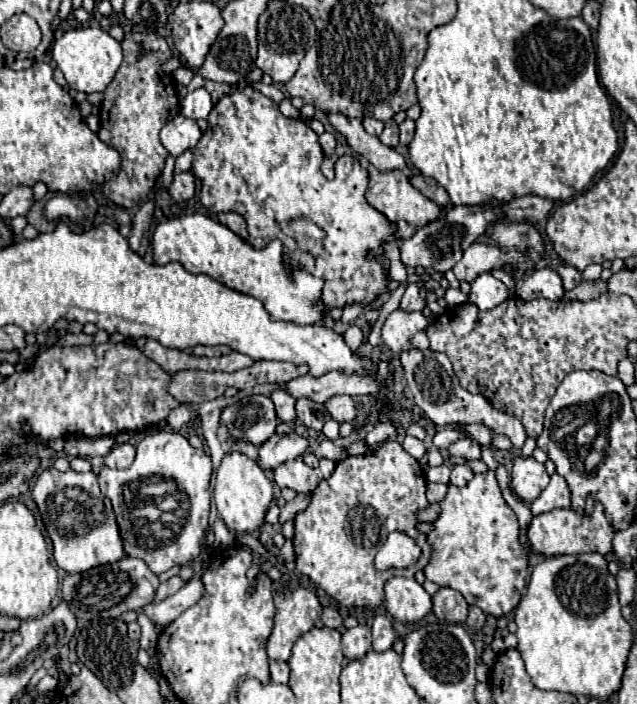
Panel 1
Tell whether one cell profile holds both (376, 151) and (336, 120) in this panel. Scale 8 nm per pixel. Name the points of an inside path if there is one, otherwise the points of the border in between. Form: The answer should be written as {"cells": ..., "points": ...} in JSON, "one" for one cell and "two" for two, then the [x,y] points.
{"cells":"one","points":[[367,140],[353,130]]}

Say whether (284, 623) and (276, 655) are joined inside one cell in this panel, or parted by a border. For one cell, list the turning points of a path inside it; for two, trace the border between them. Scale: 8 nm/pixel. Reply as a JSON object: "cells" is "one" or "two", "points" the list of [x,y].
{"cells":"one","points":[[277,630]]}

